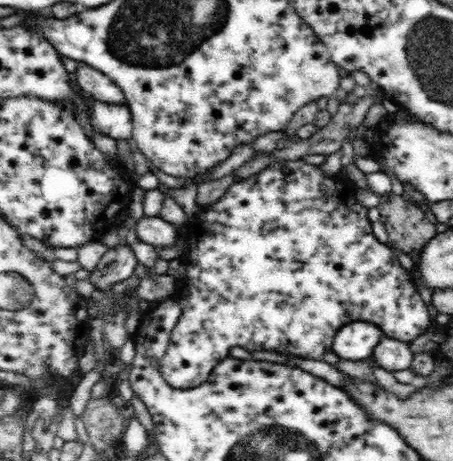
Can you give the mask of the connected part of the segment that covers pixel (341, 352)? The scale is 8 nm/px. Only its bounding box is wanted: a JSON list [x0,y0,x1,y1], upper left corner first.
[331,321,384,360]

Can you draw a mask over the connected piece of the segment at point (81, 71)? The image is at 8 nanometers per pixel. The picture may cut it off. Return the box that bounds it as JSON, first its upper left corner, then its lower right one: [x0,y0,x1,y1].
[76,63,127,104]

